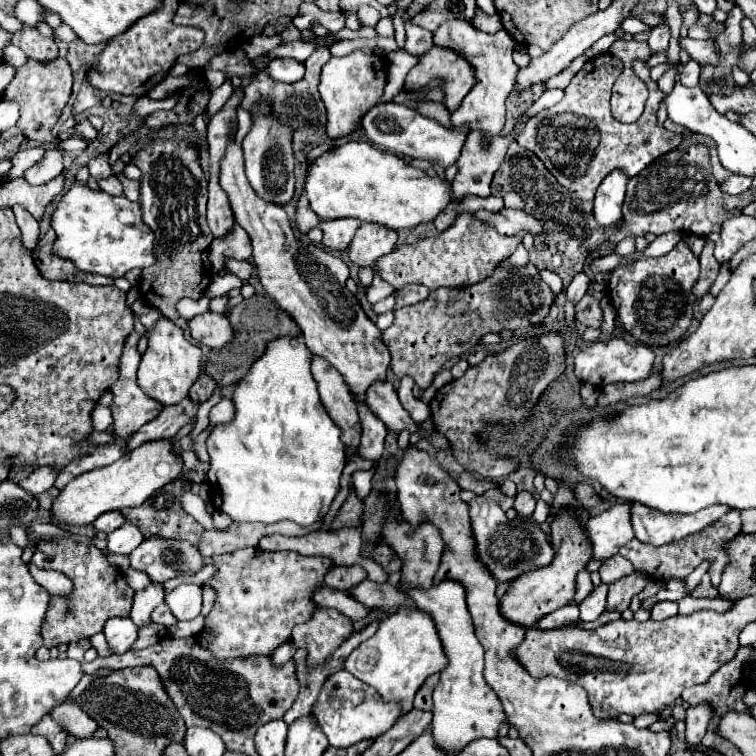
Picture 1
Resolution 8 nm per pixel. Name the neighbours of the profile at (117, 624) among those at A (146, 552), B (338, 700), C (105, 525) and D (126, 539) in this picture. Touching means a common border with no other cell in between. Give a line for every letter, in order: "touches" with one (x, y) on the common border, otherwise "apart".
A: apart
B: apart
C: apart
D: apart

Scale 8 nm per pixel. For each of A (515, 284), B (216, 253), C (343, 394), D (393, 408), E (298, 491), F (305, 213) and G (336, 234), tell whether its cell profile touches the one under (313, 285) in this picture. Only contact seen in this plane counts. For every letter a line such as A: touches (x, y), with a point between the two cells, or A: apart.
A: touches (387, 348)
B: touches (247, 236)
C: touches (338, 371)
D: touches (370, 386)
E: touches (306, 345)
F: touches (299, 231)
G: touches (327, 249)

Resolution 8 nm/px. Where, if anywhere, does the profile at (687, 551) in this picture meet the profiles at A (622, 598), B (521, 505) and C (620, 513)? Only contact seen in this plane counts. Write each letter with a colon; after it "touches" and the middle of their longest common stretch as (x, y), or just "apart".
A: touches (643, 571)
B: apart
C: touches (626, 544)

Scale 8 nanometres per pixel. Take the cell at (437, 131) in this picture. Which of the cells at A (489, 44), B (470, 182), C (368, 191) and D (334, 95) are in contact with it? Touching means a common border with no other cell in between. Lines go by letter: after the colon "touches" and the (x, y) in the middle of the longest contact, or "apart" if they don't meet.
A: touches (462, 126)
B: touches (461, 147)
C: touches (385, 150)
D: touches (365, 113)

